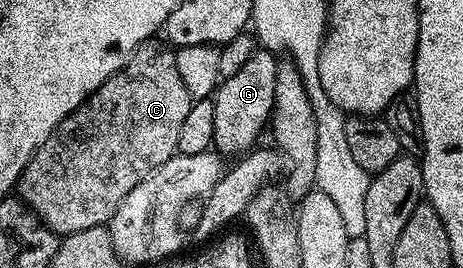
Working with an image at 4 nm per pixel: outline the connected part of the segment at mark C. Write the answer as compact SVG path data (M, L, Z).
M159 40L142 42L133 56L90 98L57 124L51 135L35 149L17 183L17 197L57 236L85 232L85 228L107 226L121 200L141 184L165 160L177 153L177 135L193 99L177 72L175 50Z

